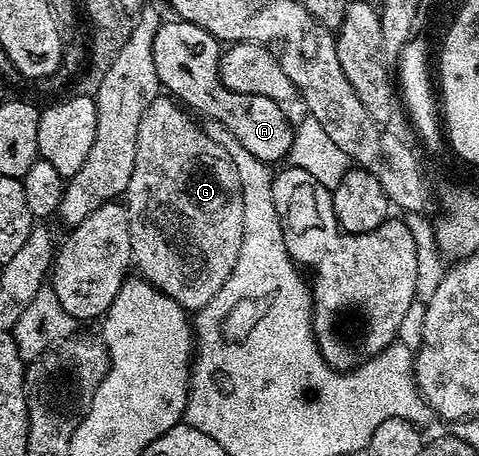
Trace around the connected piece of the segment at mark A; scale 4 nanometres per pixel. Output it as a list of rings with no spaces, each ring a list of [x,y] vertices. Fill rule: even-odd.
[[[162,21],[153,41],[155,72],[162,87],[190,111],[206,114],[206,119],[223,124],[223,128],[227,128],[227,132],[231,132],[231,136],[235,136],[235,140],[239,140],[239,144],[243,144],[243,148],[260,162],[274,164],[280,158],[288,159],[295,126],[285,115],[286,107],[267,96],[237,94],[228,90],[220,80],[216,65],[211,64],[205,70],[205,54],[220,55],[222,43],[211,36],[211,32],[195,24],[172,21]]]

